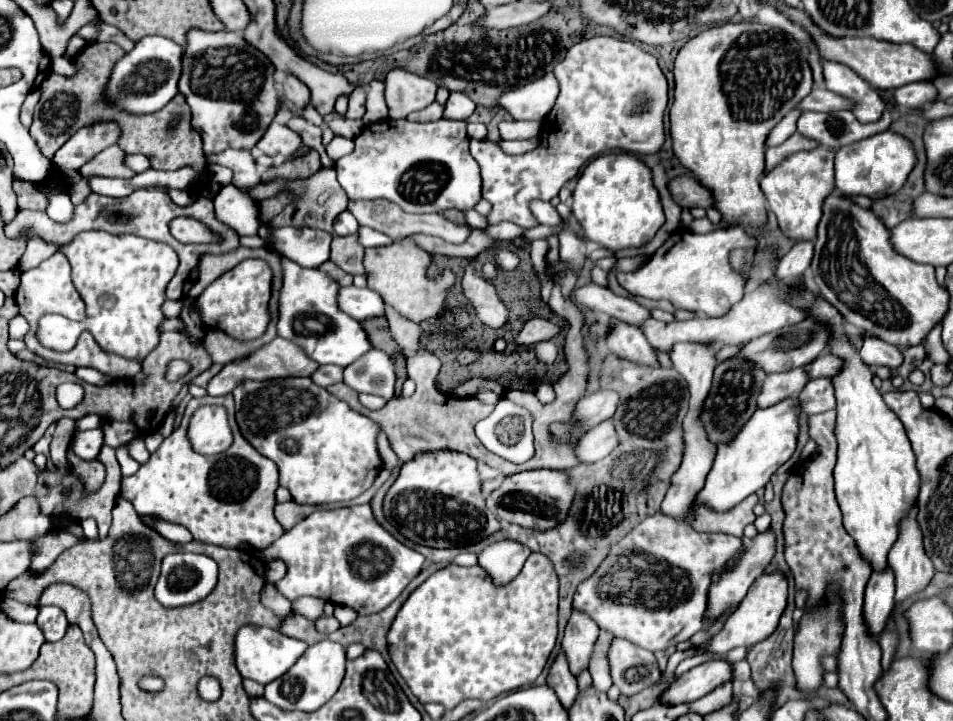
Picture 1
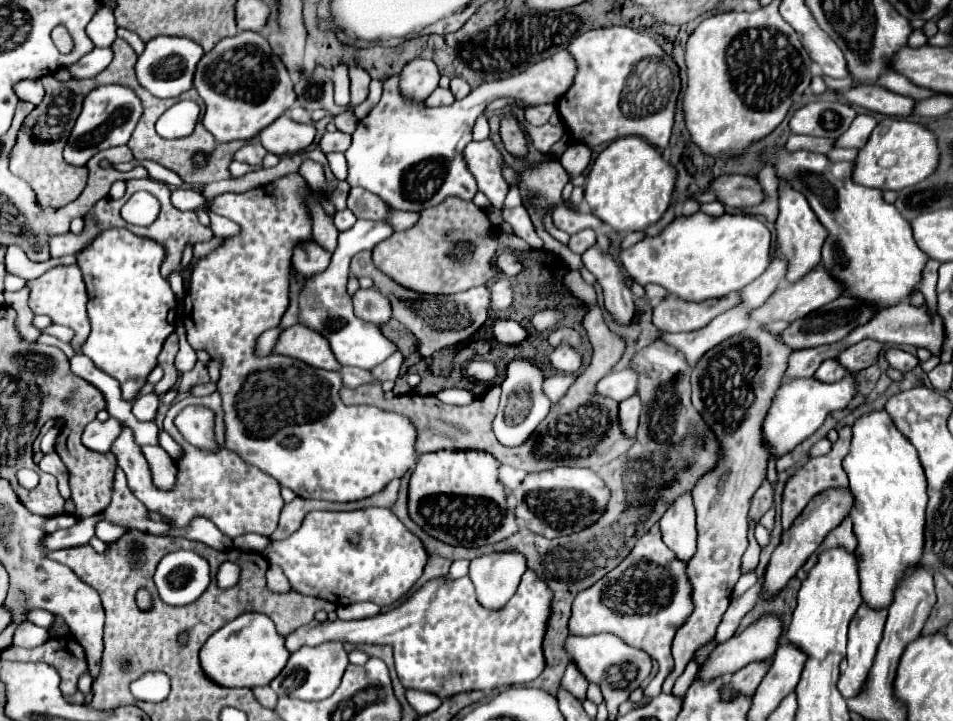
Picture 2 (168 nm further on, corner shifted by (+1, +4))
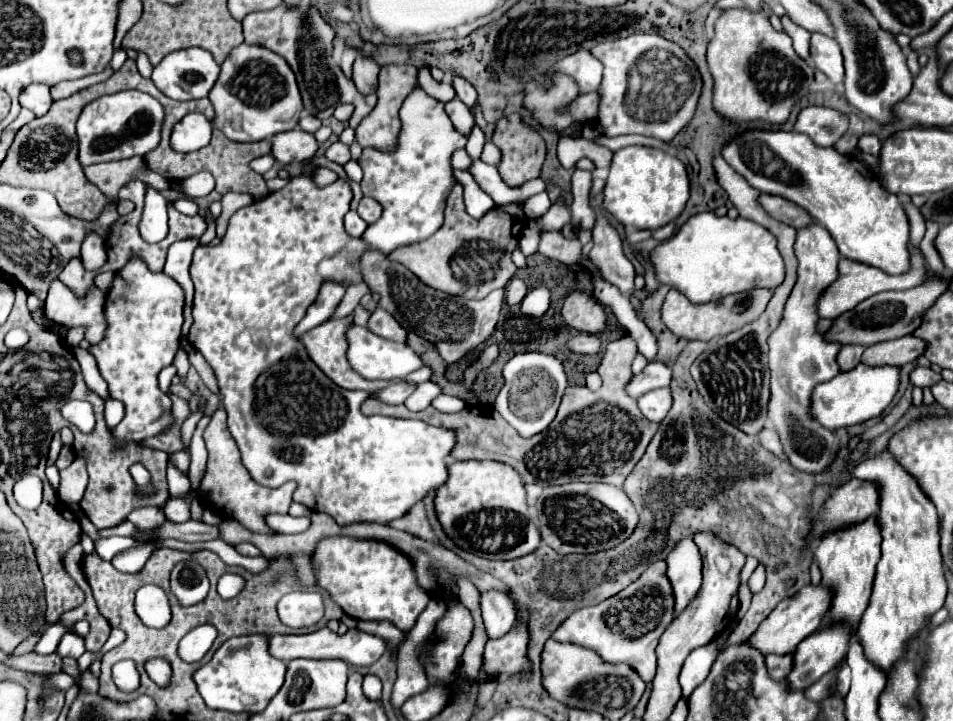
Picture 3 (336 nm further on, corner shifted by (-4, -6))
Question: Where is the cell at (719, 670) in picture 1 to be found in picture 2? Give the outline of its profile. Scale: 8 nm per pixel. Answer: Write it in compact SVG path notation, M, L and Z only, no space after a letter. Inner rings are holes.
M775 616L761 618L757 624L749 626L745 632L735 634L731 640L719 644L719 646L709 654L709 658L701 664L701 668L699 668L697 676L695 676L695 680L713 682L715 678L731 676L731 674L739 672L743 666L747 666L747 664L751 664L751 662L763 662L763 660L767 660L767 658L773 656L775 650L777 650L779 634L781 634L781 622L779 622Z

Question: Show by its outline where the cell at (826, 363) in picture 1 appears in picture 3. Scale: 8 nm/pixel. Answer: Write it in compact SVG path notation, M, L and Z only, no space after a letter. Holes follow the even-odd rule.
M902 336L896 340L888 340L884 344L872 344L872 348L866 348L862 362L870 366L880 366L880 364L904 366L920 358L926 352L926 348L928 348L926 340L918 336Z

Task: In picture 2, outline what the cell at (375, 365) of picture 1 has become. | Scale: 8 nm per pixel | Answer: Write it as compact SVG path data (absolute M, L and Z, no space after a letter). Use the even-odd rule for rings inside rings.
M397 350L395 354L391 354L391 358L387 358L381 366L375 366L375 370L371 370L373 378L377 378L379 382L395 382L399 376L399 368L403 362L403 354Z

